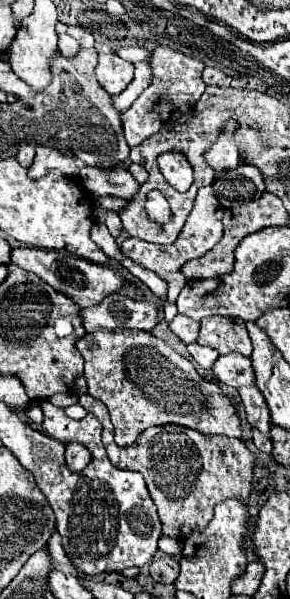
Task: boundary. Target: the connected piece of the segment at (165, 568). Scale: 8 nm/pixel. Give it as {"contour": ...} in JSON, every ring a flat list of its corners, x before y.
{"contour":[[160,557,150,563,150,577,158,583,174,583,178,577,178,563,170,557]]}

